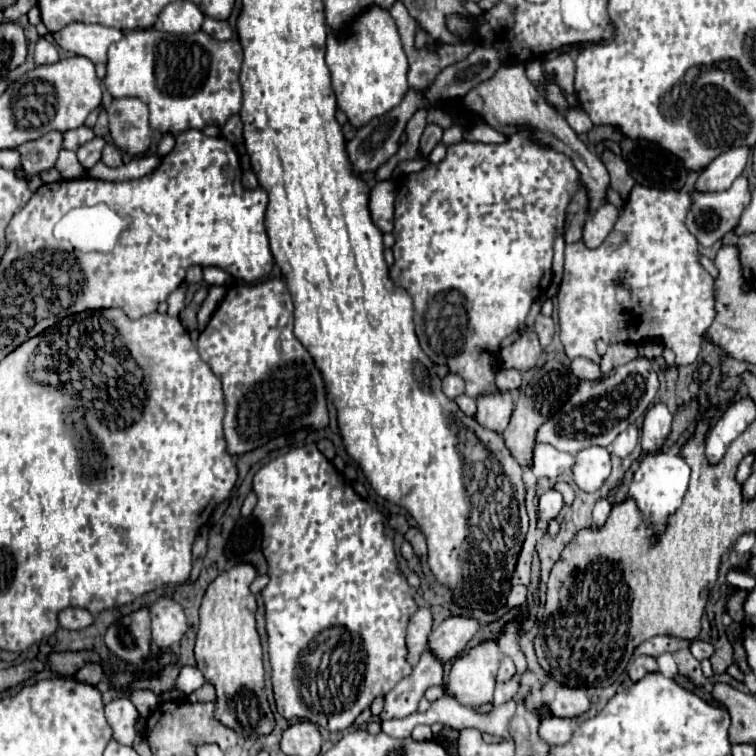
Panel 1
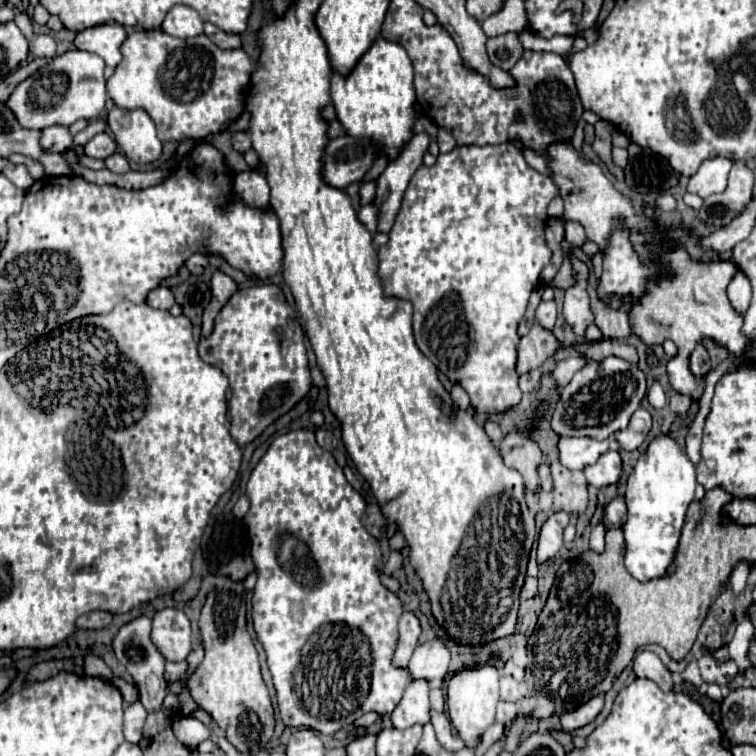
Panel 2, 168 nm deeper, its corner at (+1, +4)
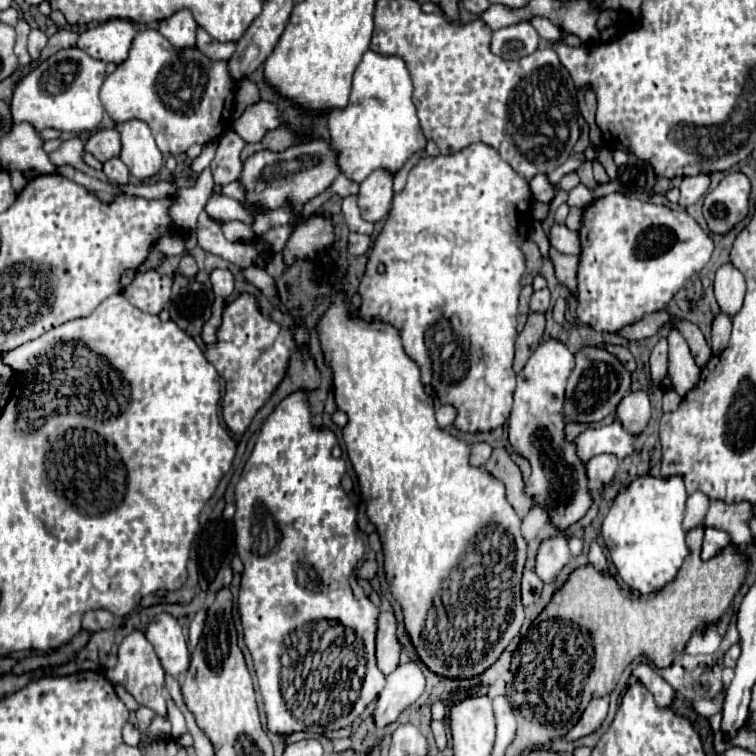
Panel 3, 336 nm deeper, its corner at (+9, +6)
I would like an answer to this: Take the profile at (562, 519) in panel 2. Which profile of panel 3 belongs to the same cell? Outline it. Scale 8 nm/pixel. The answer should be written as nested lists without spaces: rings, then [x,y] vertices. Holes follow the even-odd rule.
[[[563,533],[551,537],[551,539],[543,539],[539,549],[537,549],[537,557],[535,557],[535,573],[541,577],[541,581],[551,581],[555,579],[555,575],[563,569],[563,565],[569,561],[571,553],[567,547],[567,539]]]

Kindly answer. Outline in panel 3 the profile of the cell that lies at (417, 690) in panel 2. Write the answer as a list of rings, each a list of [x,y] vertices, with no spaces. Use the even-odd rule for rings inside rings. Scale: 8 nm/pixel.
[[[431,721],[431,731],[433,731],[433,737],[435,737],[435,743],[439,747],[439,751],[445,749],[447,745],[447,739],[445,739],[445,725],[441,721]]]

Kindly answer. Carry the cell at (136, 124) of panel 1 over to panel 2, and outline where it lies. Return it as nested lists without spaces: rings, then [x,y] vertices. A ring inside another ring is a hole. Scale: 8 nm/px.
[[[113,107],[109,113],[109,129],[115,135],[119,151],[127,159],[147,165],[161,157],[163,143],[157,139],[155,123],[143,109],[119,109]]]

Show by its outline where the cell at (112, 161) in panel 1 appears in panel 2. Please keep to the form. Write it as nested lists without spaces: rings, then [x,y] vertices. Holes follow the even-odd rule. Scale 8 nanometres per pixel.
[[[113,153],[111,157],[107,157],[107,159],[105,159],[105,165],[107,165],[107,169],[113,171],[113,173],[127,173],[127,171],[129,171],[129,161],[127,161],[125,155],[121,155],[121,153]]]

